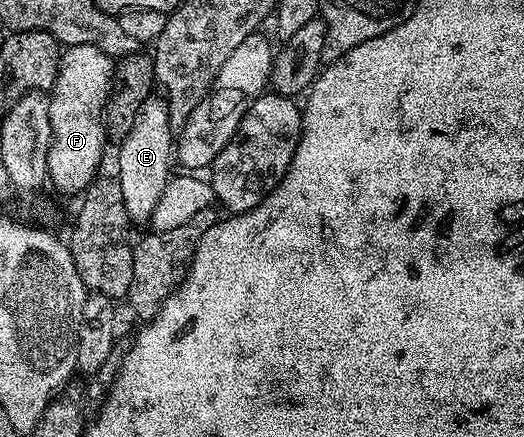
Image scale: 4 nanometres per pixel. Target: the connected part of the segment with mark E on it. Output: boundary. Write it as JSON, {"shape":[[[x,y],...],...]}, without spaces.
{"shape":[[[153,96],[144,101],[134,128],[130,128],[124,141],[119,143],[118,150],[120,155],[116,158],[114,174],[120,180],[126,212],[133,223],[140,222],[143,218],[145,221],[151,215],[154,204],[158,204],[158,196],[162,196],[173,173],[174,128],[168,122],[168,104],[163,97]]]}

